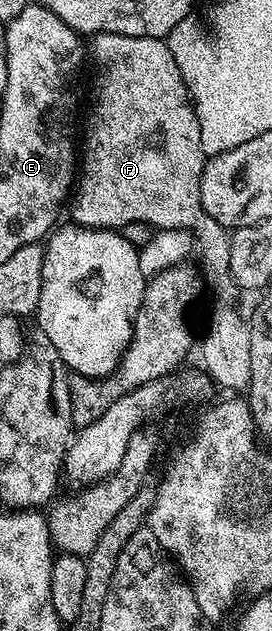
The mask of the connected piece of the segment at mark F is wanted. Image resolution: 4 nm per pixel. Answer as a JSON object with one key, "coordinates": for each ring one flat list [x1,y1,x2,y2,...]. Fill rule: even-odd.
{"coordinates":[[103,33,97,34,95,38,91,40,90,43,90,59,93,59,96,62,96,100,92,103,92,116,88,119,88,136,84,139,84,147,82,143,82,162,78,167,78,182,74,187,74,194,70,199,70,207,72,203,72,219,71,222,75,224,77,227,94,227,97,229,123,229,126,225,130,225,131,223,149,223,153,227,153,229,159,230,186,230,194,233,195,242,198,244,198,253,200,251,200,263,199,266,202,268,202,279,206,284,207,290,208,287,212,290,212,308,208,311,208,328,204,331,204,344,199,344,198,347,198,355,200,351,200,355,204,358,204,367,203,370,206,372,206,375,209,380,213,384,216,383,220,387,225,387,228,390,228,393,244,393,247,392,248,382,250,381,250,333,248,332,248,321,247,318,242,314,240,316,240,311,236,308,236,295,238,296,238,288,234,280,232,279,232,274,230,273,230,231,229,228,223,227,218,221,214,221,211,217,206,214,206,212,202,209,202,201,200,200,200,178,202,177,202,173,204,172,204,165,206,162,206,156,204,150,202,149,202,137,200,136,200,126,198,125,198,117,196,116,196,107,194,106,194,100,191,95,188,94,188,86,184,84,184,78,182,77,182,73,178,69,178,61,174,61,174,53,170,53,170,49,168,48,167,42,164,39,155,39,154,37,146,37,143,35,142,37,130,37,129,35,105,35]]}

